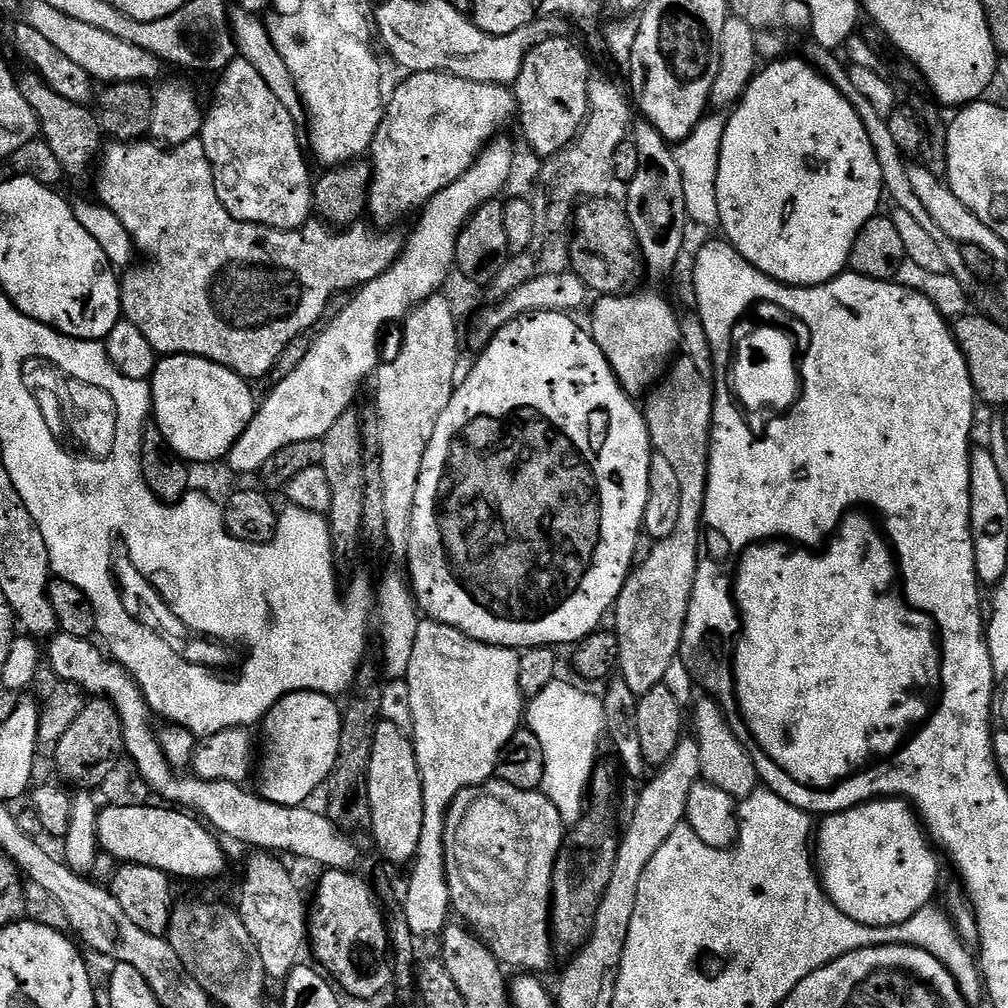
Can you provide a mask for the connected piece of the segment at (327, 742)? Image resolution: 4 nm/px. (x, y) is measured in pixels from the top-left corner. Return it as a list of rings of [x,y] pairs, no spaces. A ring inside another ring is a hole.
[[[292,692],[282,697],[264,716],[264,753],[258,756],[258,794],[263,800],[278,806],[299,808],[307,805],[308,799],[319,788],[321,791],[325,787],[328,776],[334,770],[334,762],[338,762],[338,740],[342,738],[342,708],[332,700],[335,699],[327,692]]]

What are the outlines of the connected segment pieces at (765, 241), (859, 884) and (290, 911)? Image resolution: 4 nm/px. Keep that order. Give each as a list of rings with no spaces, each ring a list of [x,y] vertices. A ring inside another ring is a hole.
[[[781,58],[765,63],[749,82],[744,95],[731,109],[732,117],[727,117],[722,134],[716,183],[719,227],[724,228],[723,235],[728,243],[738,250],[738,254],[742,254],[742,258],[746,258],[746,262],[750,262],[762,274],[774,278],[779,284],[790,284],[793,288],[812,288],[815,284],[828,284],[848,268],[850,250],[854,246],[854,238],[858,238],[858,230],[862,230],[868,219],[881,211],[880,196],[882,200],[885,195],[884,179],[878,166],[878,158],[874,154],[874,146],[870,142],[870,134],[866,134],[866,126],[862,126],[862,118],[858,118],[854,106],[850,106],[850,102],[842,93],[825,76],[820,75],[807,59],[788,59]]]
[[[881,798],[859,804],[857,808],[847,808],[844,812],[825,815],[821,820],[824,821],[818,824],[818,872],[825,892],[842,914],[865,924],[868,929],[898,926],[933,903],[932,895],[940,880],[940,864],[913,805],[900,798]]]
[[[260,850],[248,860],[248,869],[244,872],[244,885],[240,888],[240,904],[238,911],[254,946],[258,950],[258,958],[262,958],[265,977],[272,976],[277,982],[283,982],[288,979],[293,968],[297,967],[300,956],[300,947],[305,947],[306,933],[308,931],[308,917],[306,915],[306,900],[300,893],[298,885],[292,881],[290,873],[284,869],[283,859],[269,854],[267,851]]]

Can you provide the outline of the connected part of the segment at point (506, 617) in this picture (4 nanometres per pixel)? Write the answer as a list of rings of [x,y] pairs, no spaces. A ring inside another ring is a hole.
[[[533,310],[525,315],[512,320],[505,328],[500,328],[495,336],[488,341],[484,352],[476,360],[476,365],[472,368],[472,373],[468,377],[459,381],[458,387],[452,393],[450,402],[446,410],[438,418],[438,426],[434,426],[434,434],[426,446],[426,454],[422,458],[422,470],[418,474],[418,490],[414,494],[414,510],[412,511],[412,529],[410,530],[410,542],[406,559],[408,559],[407,575],[412,575],[411,583],[414,585],[414,599],[419,611],[425,617],[433,620],[443,620],[444,623],[454,626],[459,632],[464,632],[472,640],[477,640],[483,644],[493,644],[499,648],[515,648],[523,650],[525,648],[543,648],[545,646],[561,646],[560,644],[575,645],[584,639],[590,632],[597,631],[604,620],[604,615],[613,611],[618,594],[622,586],[628,581],[628,577],[634,567],[634,546],[640,532],[644,527],[644,515],[646,514],[646,498],[648,497],[648,487],[650,486],[650,462],[654,455],[652,439],[648,433],[648,427],[644,421],[643,411],[638,407],[637,401],[633,397],[627,396],[614,374],[608,359],[602,354],[602,350],[597,346],[595,340],[587,331],[584,332],[575,324],[571,315],[555,310]]]

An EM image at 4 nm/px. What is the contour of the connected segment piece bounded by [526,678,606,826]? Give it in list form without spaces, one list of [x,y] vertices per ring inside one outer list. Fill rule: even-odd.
[[[563,678],[552,680],[550,685],[542,690],[542,694],[531,697],[526,708],[526,728],[534,733],[538,742],[542,742],[542,754],[544,755],[544,782],[542,791],[545,796],[558,806],[558,814],[562,814],[565,825],[579,825],[586,812],[586,797],[589,795],[589,784],[592,772],[598,765],[596,755],[600,752],[600,736],[605,735],[604,708],[556,708],[556,704],[568,704],[568,700],[560,700],[560,692],[576,692],[579,685]]]

